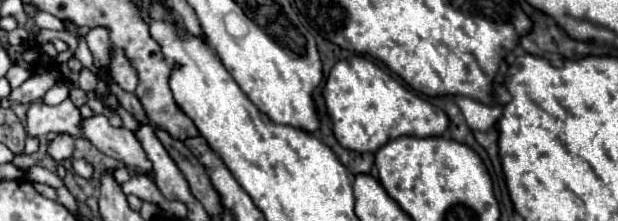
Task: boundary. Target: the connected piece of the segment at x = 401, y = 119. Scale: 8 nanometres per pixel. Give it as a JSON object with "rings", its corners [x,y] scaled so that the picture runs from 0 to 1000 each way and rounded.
{"rings":[[[581,244],[549,271],[536,308],[523,398],[523,443],[529,516],[539,552],[539,606],[561,679],[607,688],[636,624],[655,606],[678,624],[714,615],[727,570],[727,534],[714,489],[684,452],[678,425],[626,335],[617,299]]]}

